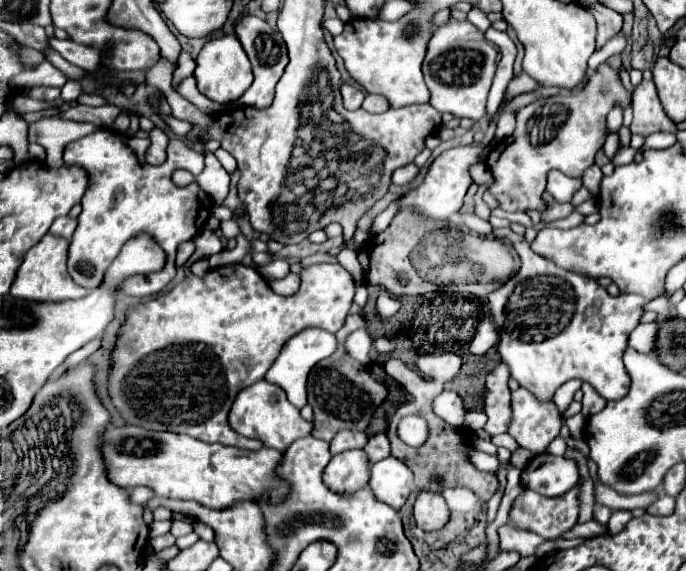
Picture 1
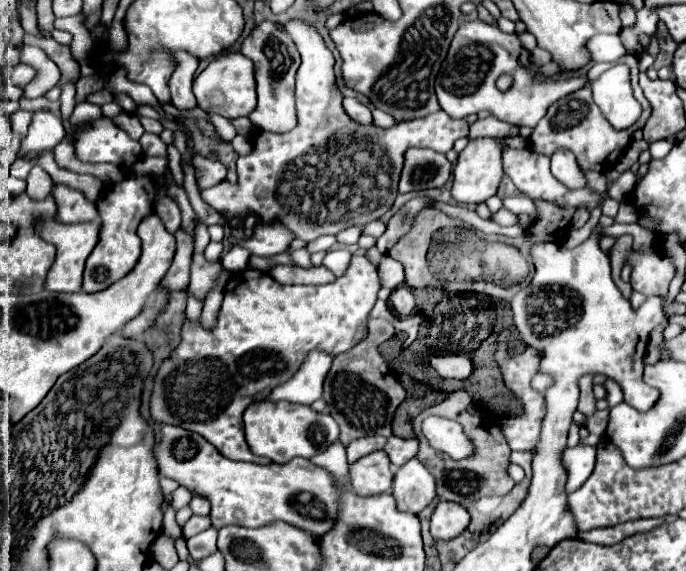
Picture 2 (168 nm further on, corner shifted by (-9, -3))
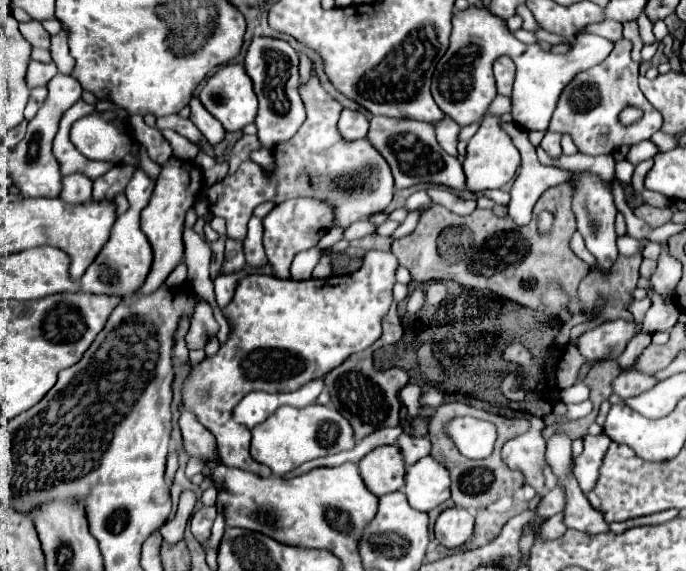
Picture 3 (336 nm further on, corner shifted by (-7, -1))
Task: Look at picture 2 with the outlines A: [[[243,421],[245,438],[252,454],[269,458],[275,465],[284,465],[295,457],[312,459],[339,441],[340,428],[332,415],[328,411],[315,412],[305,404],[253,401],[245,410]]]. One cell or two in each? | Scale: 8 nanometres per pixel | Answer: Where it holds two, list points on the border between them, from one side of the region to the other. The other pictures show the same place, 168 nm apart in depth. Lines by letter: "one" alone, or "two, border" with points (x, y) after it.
A: one

